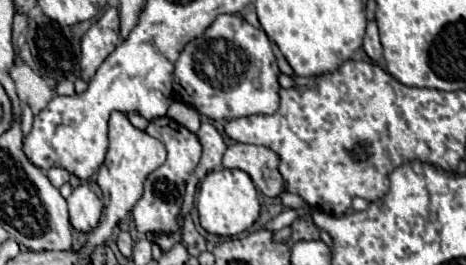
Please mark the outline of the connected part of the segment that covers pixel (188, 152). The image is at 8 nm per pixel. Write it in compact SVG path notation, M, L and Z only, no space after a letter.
M169 116L151 120L145 132L165 144L167 160L165 160L165 164L161 168L157 168L145 180L145 192L143 192L143 196L139 198L139 202L135 204L135 208L131 212L133 220L135 220L135 226L143 234L179 230L181 228L179 210L181 210L181 202L183 202L183 194L185 194L183 188L185 188L187 178L193 174L193 170L197 168L197 164L201 160L201 144L199 144L199 140L197 140L197 136L193 132L189 132L185 126L173 122Z

